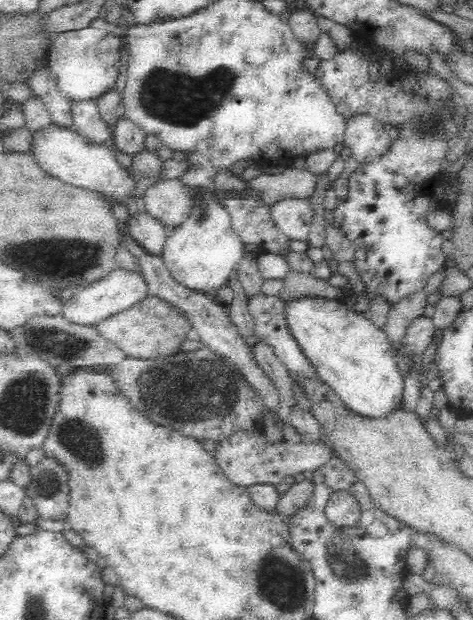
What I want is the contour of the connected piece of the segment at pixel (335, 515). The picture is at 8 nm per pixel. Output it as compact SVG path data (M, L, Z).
M345 490L331 492L325 499L324 514L327 522L335 528L349 528L361 519L358 499Z

